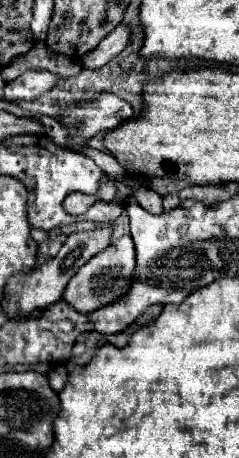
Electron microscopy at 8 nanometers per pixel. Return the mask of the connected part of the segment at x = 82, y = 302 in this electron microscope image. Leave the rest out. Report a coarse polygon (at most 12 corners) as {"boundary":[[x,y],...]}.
{"boundary":[[122,236],[92,256],[62,300],[80,314],[124,298],[136,252]]}

